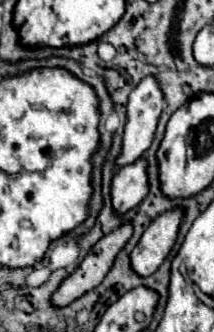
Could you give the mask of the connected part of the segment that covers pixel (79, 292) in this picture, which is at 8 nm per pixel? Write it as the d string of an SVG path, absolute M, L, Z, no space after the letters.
M123 222L117 230L101 238L85 256L85 260L75 268L75 272L69 274L53 292L51 306L55 308L69 306L77 298L81 298L85 292L95 288L111 270L115 256L131 238L131 234L133 234L133 226L129 222Z

